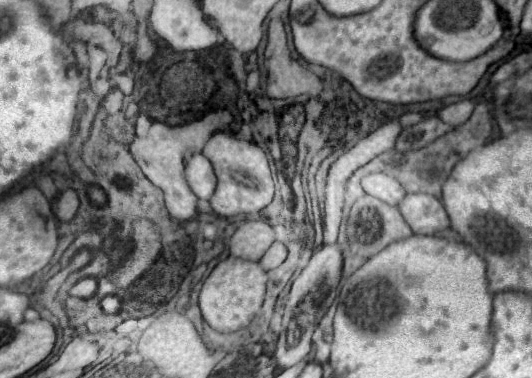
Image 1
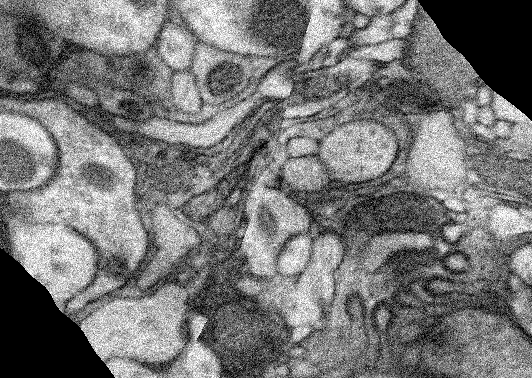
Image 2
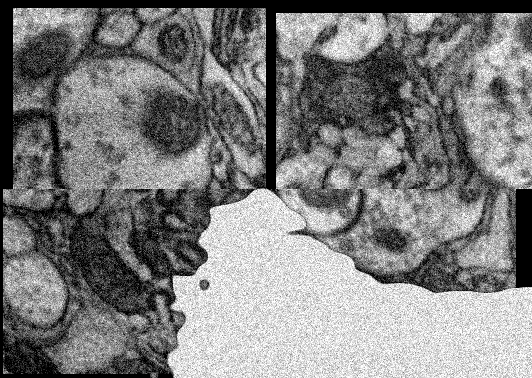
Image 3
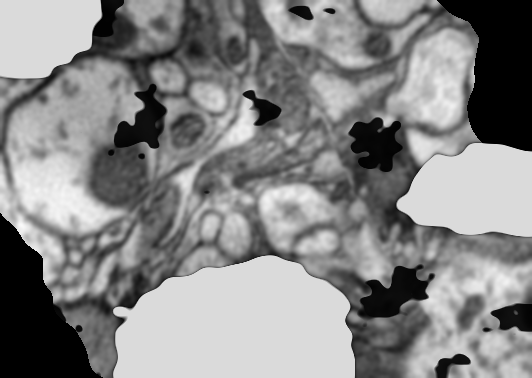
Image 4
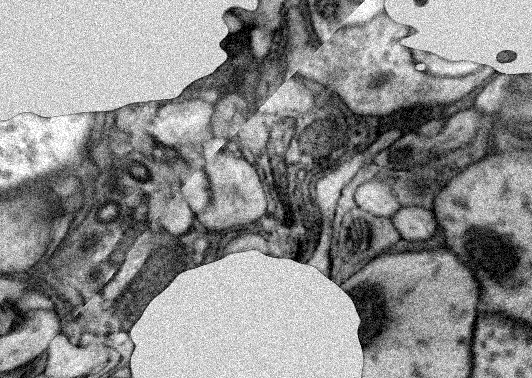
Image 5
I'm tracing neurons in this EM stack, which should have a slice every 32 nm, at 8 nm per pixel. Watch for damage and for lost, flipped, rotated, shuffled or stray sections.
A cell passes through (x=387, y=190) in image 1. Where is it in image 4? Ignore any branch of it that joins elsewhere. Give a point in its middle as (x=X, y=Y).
(x=212, y=97)

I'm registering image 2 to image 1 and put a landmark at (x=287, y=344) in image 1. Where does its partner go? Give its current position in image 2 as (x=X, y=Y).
(x=357, y=77)

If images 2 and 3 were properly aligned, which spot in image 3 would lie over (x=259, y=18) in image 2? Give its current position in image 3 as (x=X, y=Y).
(x=155, y=111)

